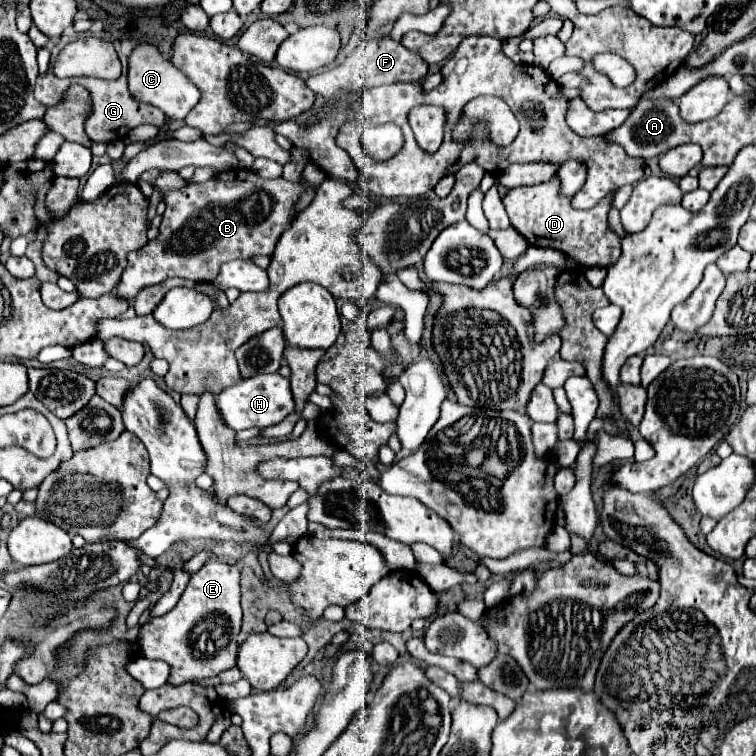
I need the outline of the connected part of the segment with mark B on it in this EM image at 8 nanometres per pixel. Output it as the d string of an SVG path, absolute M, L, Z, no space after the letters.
M310 163L302 179L304 183L290 183L284 177L262 179L250 169L232 169L204 183L190 183L180 191L168 193L160 235L148 241L144 249L128 255L124 275L112 293L118 295L118 299L132 301L142 287L156 285L168 277L212 283L226 261L254 255L272 257L276 243L296 217L300 191L304 191L304 187L318 189L326 175L320 167Z

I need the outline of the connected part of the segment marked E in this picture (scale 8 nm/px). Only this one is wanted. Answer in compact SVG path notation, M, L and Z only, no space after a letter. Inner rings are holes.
M254 552L247 554L241 561L235 565L228 563L220 563L220 561L208 561L200 571L196 571L188 583L188 587L184 589L184 593L180 595L176 607L160 617L150 617L144 625L140 625L138 631L138 645L144 657L148 659L162 659L172 667L170 679L168 683L188 683L194 679L206 679L206 677L214 677L220 671L226 671L230 667L236 665L236 639L242 627L242 607L240 607L240 569L244 566L253 568L256 575L263 574L263 570L257 560ZM198 625L206 625L206 633L204 637L198 637L198 643L194 645L192 639L192 631Z

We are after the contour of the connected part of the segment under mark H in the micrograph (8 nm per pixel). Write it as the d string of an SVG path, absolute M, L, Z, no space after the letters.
M280 373L256 375L252 379L242 379L240 383L224 389L216 397L216 405L222 413L222 419L234 431L248 429L248 427L270 427L280 423L286 415L294 411L294 399L290 393L290 379L282 377Z

